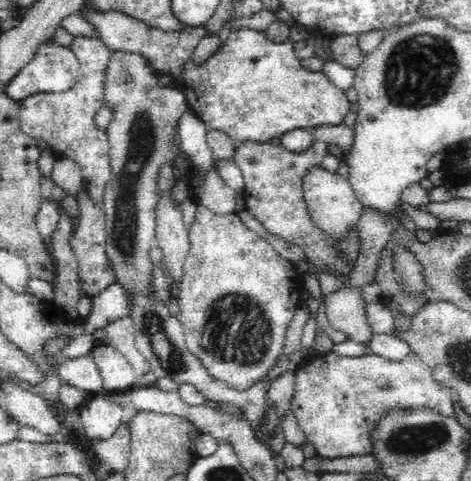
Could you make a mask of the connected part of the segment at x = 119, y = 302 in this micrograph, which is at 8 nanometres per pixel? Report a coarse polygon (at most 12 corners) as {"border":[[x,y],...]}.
{"border":[[120,284],[92,296],[82,322],[94,336],[110,322],[126,318],[130,296]]}

